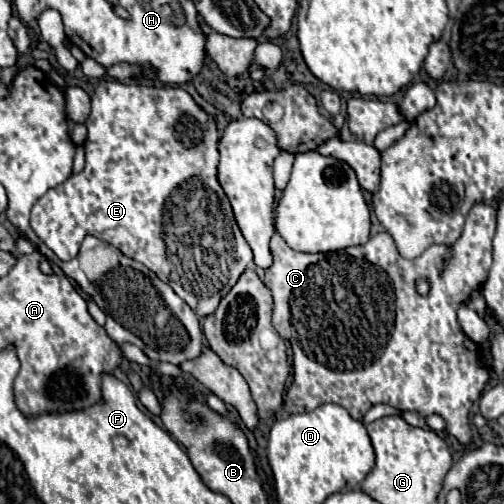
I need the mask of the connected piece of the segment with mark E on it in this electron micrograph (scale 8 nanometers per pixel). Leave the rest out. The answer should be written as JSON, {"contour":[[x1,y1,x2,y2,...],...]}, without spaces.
{"contour":[[101,81,95,89,95,95,91,97,93,107,91,107,91,115,87,119,87,141,85,141,85,169,81,173,75,173,71,179,67,179,65,183,49,189,31,209,31,229,37,233,37,237,61,259,61,261,71,261,77,257,79,253,79,245,87,235,93,235,97,239,103,239,107,243,111,243,113,247,117,247,121,253,125,253,131,259,137,259,139,263,143,263,147,269,151,269,153,273,157,273,157,277,161,281,165,281,167,285,171,285,171,289,201,317,213,315,213,311,219,307,221,297,225,297,229,293,229,289,237,283,237,279,245,273,247,267,253,265,253,253,251,247,247,245,247,241,241,235,241,229,237,227,237,221,233,217,233,209,231,203,217,179,217,163,219,163,219,151,217,151,217,143,219,143,219,135,217,135,217,127,215,127,215,119,213,115,205,113,195,101,193,97,183,91,181,87,169,87,169,89,155,89,155,87,147,87,147,85,125,85,125,83,111,83,111,81]]}

